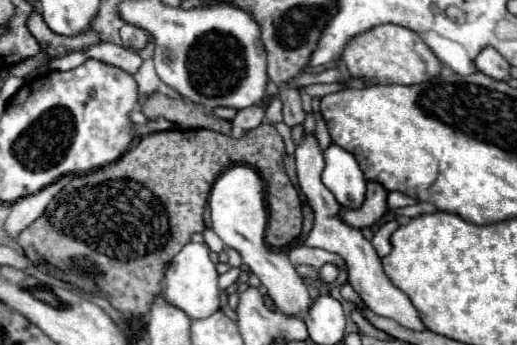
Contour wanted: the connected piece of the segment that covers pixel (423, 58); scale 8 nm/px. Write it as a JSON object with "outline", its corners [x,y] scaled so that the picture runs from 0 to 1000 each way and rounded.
{"outline":[[[733,70],[683,104],[660,168],[683,226],[714,226],[733,243],[814,243],[853,209],[853,180],[810,99],[768,70]]]}

